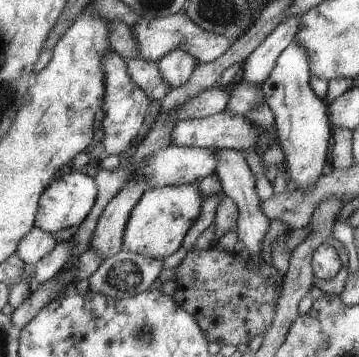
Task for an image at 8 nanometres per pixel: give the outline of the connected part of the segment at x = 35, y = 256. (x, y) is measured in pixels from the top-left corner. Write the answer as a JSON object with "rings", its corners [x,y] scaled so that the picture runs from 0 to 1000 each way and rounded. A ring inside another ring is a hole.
{"rings":[[[95,636],[72,664],[53,675],[45,714],[67,734],[67,742],[92,748],[131,709],[142,709],[153,686],[159,686],[159,675],[148,655]]]}

